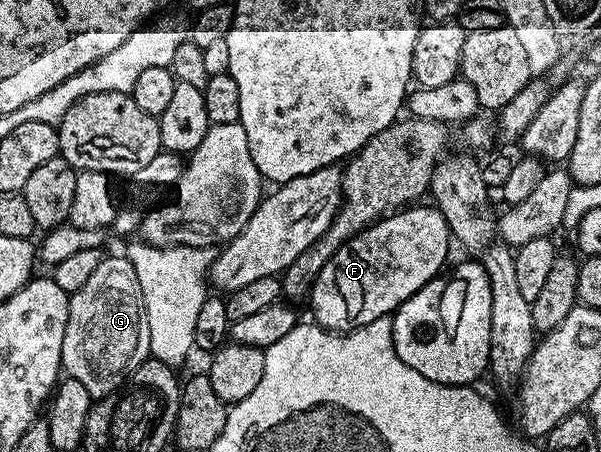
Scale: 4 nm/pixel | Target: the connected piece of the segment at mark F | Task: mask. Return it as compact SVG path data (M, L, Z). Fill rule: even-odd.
M413 204L379 219L323 264L323 272L319 272L307 299L316 325L330 332L363 328L371 320L392 315L419 288L442 273L441 265L449 258L449 225L436 206L421 205L425 204Z

